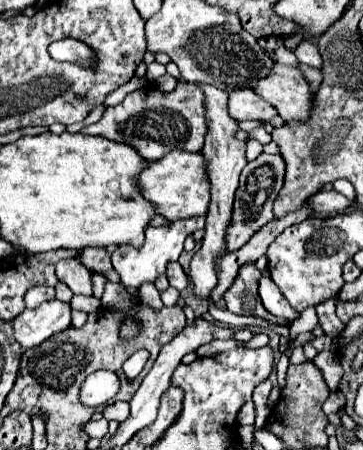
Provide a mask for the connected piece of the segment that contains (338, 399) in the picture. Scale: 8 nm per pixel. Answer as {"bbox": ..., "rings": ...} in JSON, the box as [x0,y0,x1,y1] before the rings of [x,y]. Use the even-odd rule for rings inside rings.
{"bbox":[322,391,347,415],"rings":[[[331,391],[331,395],[327,397],[327,401],[322,405],[322,410],[325,415],[339,413],[341,409],[345,409],[345,403],[347,403],[347,399],[341,391]]]}

